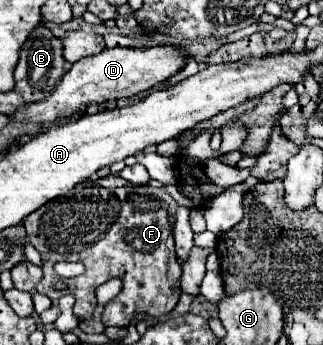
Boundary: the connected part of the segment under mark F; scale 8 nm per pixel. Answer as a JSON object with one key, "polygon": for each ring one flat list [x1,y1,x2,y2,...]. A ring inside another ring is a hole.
{"polygon":[[116,176,86,180,68,194,46,202,24,218,26,234,42,256,44,276,36,290,46,294,50,300,58,300,62,294,74,292,74,314,80,320,88,320,96,310,94,290,110,278,122,278,122,292,108,302,100,314,104,326,124,328,138,310,154,318,172,312,180,298,180,268,170,268,170,260,176,260,172,238,174,210,174,198,162,188,136,186],[60,260,82,262,86,266,86,274,76,278,54,276,52,266],[56,282,66,282,68,290,56,290]]}

